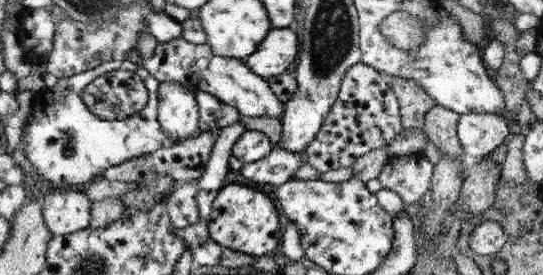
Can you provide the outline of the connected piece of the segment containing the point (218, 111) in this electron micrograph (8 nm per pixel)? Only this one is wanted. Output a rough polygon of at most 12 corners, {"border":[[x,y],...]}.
{"border":[[196,91],[200,122],[216,132],[240,120],[235,106]]}

